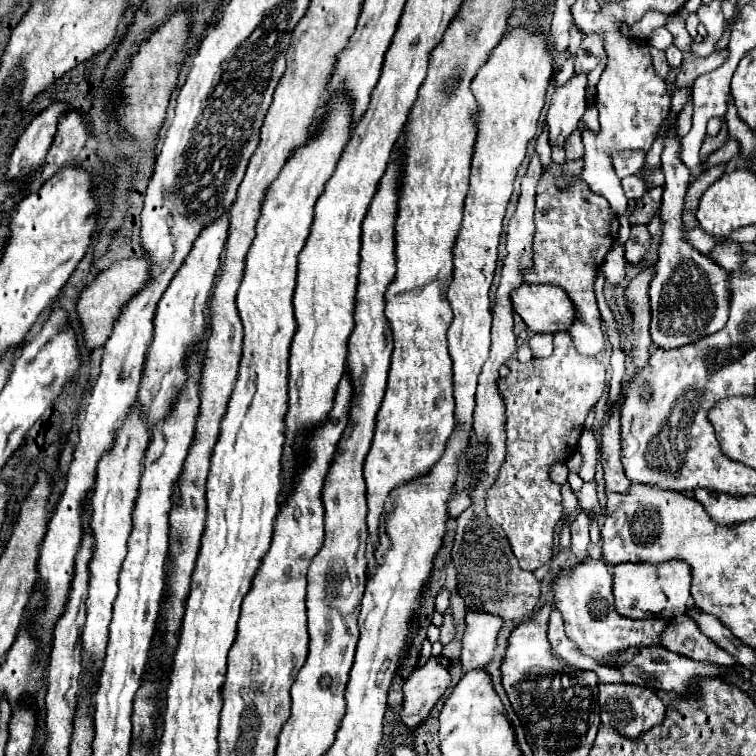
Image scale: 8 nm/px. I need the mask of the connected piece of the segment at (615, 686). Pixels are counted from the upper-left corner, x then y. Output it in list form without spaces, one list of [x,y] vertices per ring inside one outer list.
[[[600,683],[598,685],[598,705],[601,722],[616,727],[622,735],[636,739],[644,731],[664,721],[664,703],[650,687],[622,685],[622,683]]]

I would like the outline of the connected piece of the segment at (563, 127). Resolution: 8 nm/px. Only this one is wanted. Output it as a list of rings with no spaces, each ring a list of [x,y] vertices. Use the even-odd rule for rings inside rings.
[[[574,75],[554,89],[546,123],[550,127],[550,145],[564,147],[566,137],[578,127],[586,111],[586,75]]]

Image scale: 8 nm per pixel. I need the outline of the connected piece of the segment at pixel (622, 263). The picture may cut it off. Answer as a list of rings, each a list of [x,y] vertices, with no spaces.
[[[616,243],[616,245],[612,247],[612,251],[606,255],[604,265],[602,265],[602,275],[604,275],[606,283],[610,283],[610,285],[622,283],[622,279],[624,279],[624,275],[626,275],[627,266],[624,253],[624,247],[620,247],[620,245]]]

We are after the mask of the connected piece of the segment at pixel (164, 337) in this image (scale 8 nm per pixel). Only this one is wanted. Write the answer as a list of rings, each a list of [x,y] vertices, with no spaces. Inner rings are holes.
[[[222,215],[222,219],[216,219],[212,225],[204,227],[196,243],[192,245],[192,251],[172,277],[168,289],[164,291],[158,303],[154,317],[154,339],[148,349],[148,363],[144,365],[144,375],[138,391],[138,399],[142,401],[142,411],[144,419],[148,421],[148,427],[152,427],[158,419],[162,419],[170,411],[170,405],[176,399],[180,387],[184,387],[186,349],[204,335],[206,329],[204,305],[212,295],[214,277],[220,269],[222,249],[228,239],[228,225],[230,225],[228,215]]]

